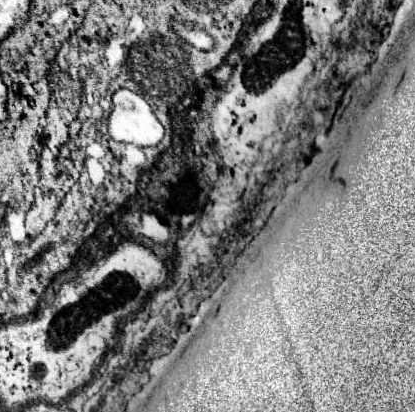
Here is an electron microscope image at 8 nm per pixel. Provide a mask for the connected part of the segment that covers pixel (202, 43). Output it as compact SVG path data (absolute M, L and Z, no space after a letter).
M178 22L174 24L174 30L178 30L180 38L184 38L186 42L190 42L190 44L196 46L198 50L208 50L208 48L212 48L210 36L208 36L206 32L202 32L202 30L190 30L190 28L186 28L186 26L178 24Z

